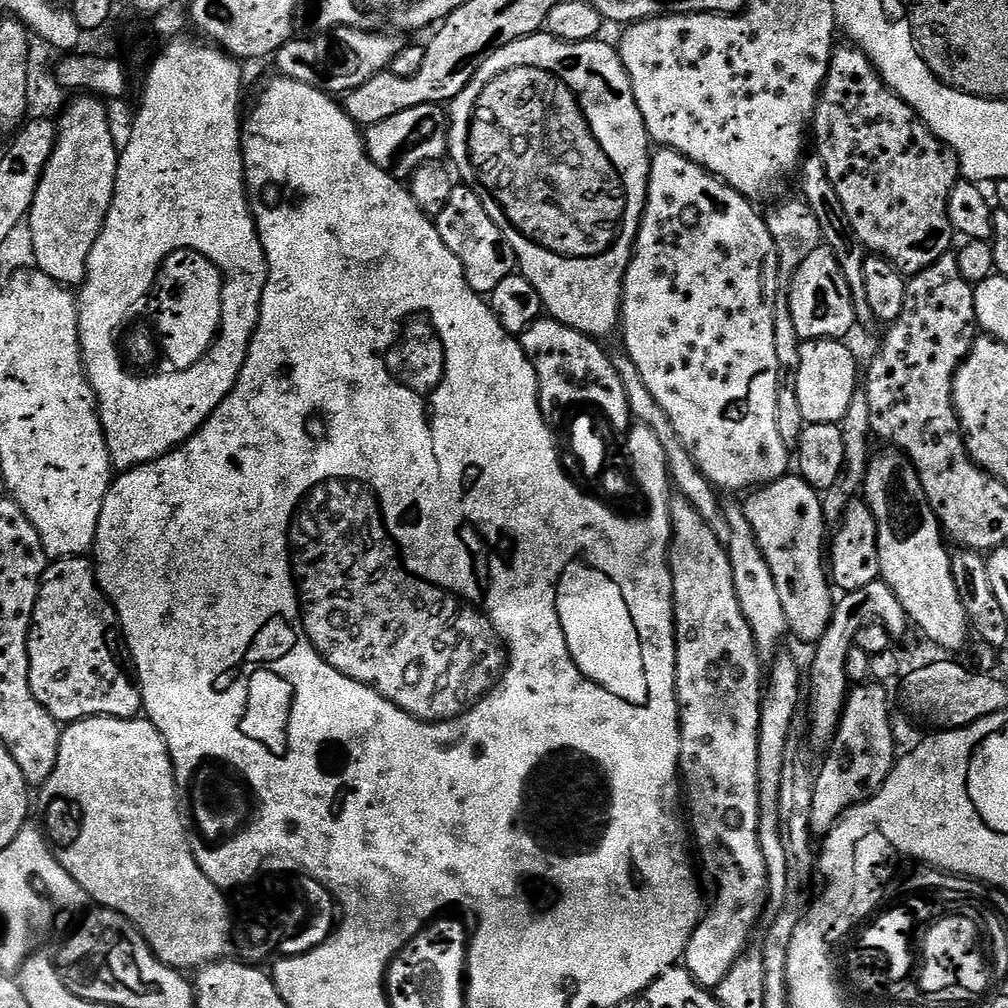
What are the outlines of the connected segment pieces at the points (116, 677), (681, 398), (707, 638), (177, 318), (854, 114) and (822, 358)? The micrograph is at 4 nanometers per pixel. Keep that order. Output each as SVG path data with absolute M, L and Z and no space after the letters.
M71 556L69 560L52 560L49 563L44 577L40 579L40 593L32 615L32 633L28 635L28 657L30 690L34 690L34 698L38 698L38 702L42 702L46 711L61 725L88 720L92 716L131 720L141 715L144 699L140 693L140 681L136 678L127 647L122 646L116 609L100 589L91 559Z
M660 148L657 153L652 156L652 165L650 166L650 174L648 175L648 201L644 204L644 217L640 220L640 233L636 235L636 249L632 251L632 261L624 275L624 299L622 301L622 332L624 328L624 344L622 344L622 348L623 351L627 352L628 357L632 359L634 366L638 366L638 374L642 374L642 382L646 382L646 390L650 390L650 394L654 394L654 402L658 402L658 406L662 406L662 410L666 410L666 418L670 418L670 426L674 426L676 437L683 442L684 449L692 455L694 462L700 467L700 473L720 490L724 490L724 488L748 488L747 490L752 490L757 486L770 484L773 480L781 480L783 476L789 475L790 472L790 468L788 468L790 449L782 442L782 434L778 434L778 426L776 425L778 390L780 389L780 381L782 379L782 369L778 362L778 354L774 350L776 297L781 291L780 283L782 283L780 259L776 253L776 243L768 229L767 219L765 219L763 215L759 216L759 214L756 213L757 205L753 203L753 201L748 200L742 194L738 194L731 186L724 183L720 177L712 175L712 173L705 170L705 168L698 166L690 158L678 154L672 148Z
M683 498L672 501L672 547L676 619L676 700L680 704L680 776L686 789L690 832L694 844L704 851L704 872L716 887L712 909L703 913L682 957L683 967L701 988L714 990L734 962L749 947L756 923L761 923L768 904L768 870L758 836L758 742L762 703L762 661L756 652L754 634L738 606L734 574L730 570L727 547L708 521Z
M184 249L167 256L167 260L160 268L153 284L150 302L154 304L154 322L159 332L157 335L162 354L165 354L170 362L169 367L171 369L175 371L189 369L190 366L196 365L201 358L207 356L209 349L214 345L219 335L221 322L222 288L223 276L220 269L201 252Z
M855 46L847 47L837 47L833 51L832 61L828 67L828 78L824 82L824 87L820 90L820 102L816 105L814 117L815 151L822 158L822 162L826 166L826 174L830 174L830 182L834 182L834 190L838 193L838 198L842 202L847 216L850 217L850 226L854 226L854 234L858 234L858 238L865 250L873 256L880 256L884 260L889 260L905 278L911 278L930 266L934 266L934 262L938 262L938 258L949 255L953 251L952 236L954 237L954 229L948 213L948 199L952 193L952 188L961 179L960 163L955 152L944 145L926 127L915 110L897 92L892 92L888 89L888 85L880 79L875 66L872 65L872 61L859 48Z
M805 340L800 346L800 361L795 372L798 410L802 410L805 425L839 424L850 400L858 390L856 384L856 356L838 340Z

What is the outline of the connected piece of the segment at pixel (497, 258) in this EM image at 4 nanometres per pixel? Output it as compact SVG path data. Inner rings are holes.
M467 186L453 187L450 202L446 202L446 210L434 220L438 234L442 234L442 242L454 250L454 258L462 262L462 270L466 274L466 282L475 292L490 294L502 278L513 275L518 265L516 255L502 230L486 214L486 206L474 194L474 190Z

